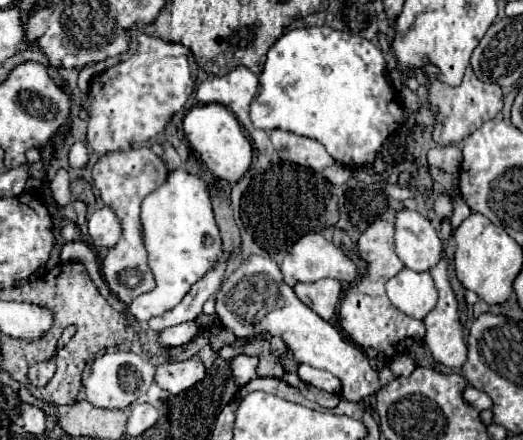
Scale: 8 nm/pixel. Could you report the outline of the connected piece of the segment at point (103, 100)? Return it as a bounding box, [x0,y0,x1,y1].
[86,29,198,155]

